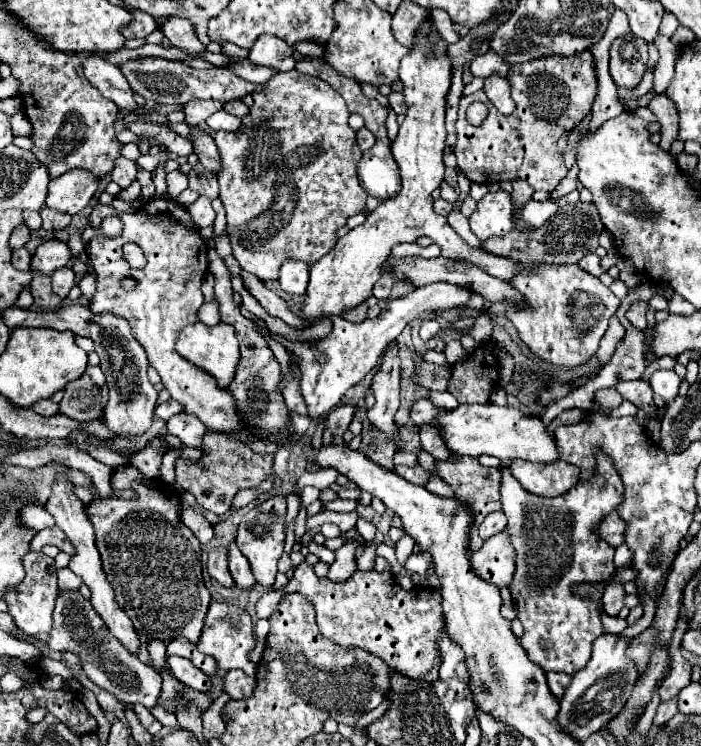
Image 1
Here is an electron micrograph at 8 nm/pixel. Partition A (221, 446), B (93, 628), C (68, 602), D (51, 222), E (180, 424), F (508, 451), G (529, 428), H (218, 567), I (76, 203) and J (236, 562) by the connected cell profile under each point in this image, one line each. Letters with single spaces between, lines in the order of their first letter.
A
B C
D
E
F G
H
I
J

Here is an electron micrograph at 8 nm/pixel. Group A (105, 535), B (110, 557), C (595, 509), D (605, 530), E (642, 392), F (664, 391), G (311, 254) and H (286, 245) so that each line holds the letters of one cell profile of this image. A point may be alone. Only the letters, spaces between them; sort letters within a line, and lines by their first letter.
A B
C
D
E
F
G H

